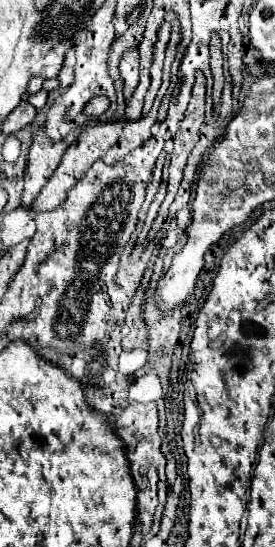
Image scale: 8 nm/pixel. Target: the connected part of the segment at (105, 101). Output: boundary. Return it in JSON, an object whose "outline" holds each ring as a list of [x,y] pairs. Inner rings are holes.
{"outline":[[[93,97],[93,101],[89,101],[83,109],[83,115],[85,117],[99,117],[103,113],[107,113],[111,107],[111,101],[109,97]]]}

